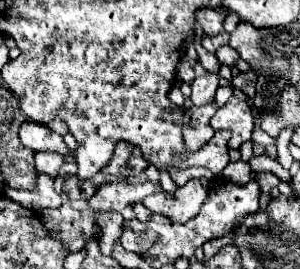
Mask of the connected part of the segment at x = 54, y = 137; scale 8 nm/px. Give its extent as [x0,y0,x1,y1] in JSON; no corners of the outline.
[19,121,71,157]

